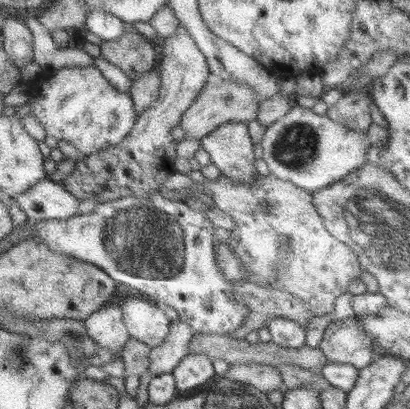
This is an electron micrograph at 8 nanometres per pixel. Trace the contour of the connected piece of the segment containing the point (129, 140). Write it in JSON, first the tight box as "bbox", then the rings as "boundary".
{"bbox":[62,26,211,202],"boundary":[[[184,26],[178,27],[176,36],[166,38],[162,42],[164,48],[164,59],[158,62],[158,71],[160,71],[160,90],[158,98],[152,107],[147,108],[141,112],[136,119],[135,125],[124,137],[119,144],[112,147],[100,150],[98,153],[92,155],[83,155],[81,160],[76,162],[75,169],[62,180],[62,185],[67,191],[70,191],[79,202],[82,200],[97,200],[98,202],[113,201],[122,196],[150,196],[156,194],[163,187],[164,179],[175,171],[173,161],[176,156],[176,140],[170,133],[170,130],[178,126],[182,115],[189,106],[192,106],[196,97],[200,95],[200,91],[206,85],[207,78],[211,74],[208,69],[206,58],[200,53],[194,40],[190,34],[185,30]]]}

